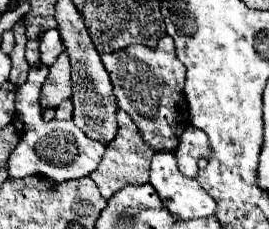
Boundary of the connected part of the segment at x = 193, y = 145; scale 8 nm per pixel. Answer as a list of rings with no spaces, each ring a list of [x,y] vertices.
[[[189,127],[183,137],[181,137],[181,143],[179,143],[179,149],[175,153],[177,157],[177,165],[179,165],[179,171],[185,175],[185,177],[197,177],[197,161],[201,157],[209,157],[211,155],[211,149],[209,149],[209,139],[207,135],[201,131],[201,129],[195,129],[195,127]]]

